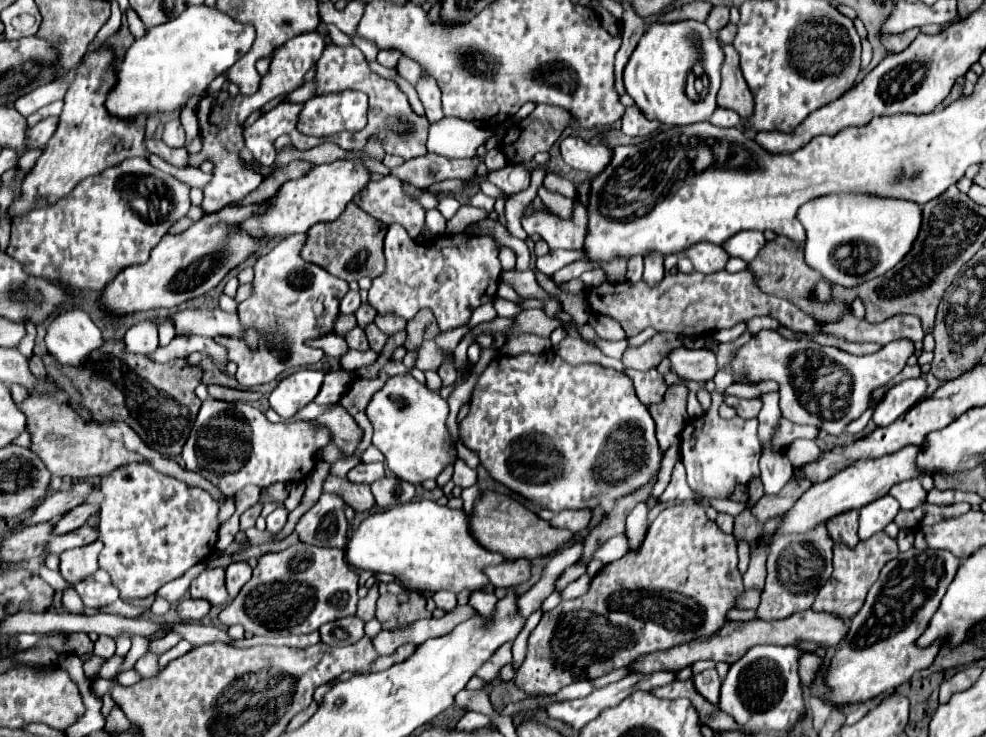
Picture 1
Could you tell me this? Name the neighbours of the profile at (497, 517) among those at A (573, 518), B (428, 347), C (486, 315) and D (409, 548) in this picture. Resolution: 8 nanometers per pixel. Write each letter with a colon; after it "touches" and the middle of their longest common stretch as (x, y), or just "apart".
A: touches (560, 528)
B: apart
C: apart
D: touches (479, 543)

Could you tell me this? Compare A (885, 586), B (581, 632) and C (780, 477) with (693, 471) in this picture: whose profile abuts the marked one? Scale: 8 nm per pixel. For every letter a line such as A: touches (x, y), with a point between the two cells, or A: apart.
A: apart
B: touches (700, 503)
C: touches (759, 463)

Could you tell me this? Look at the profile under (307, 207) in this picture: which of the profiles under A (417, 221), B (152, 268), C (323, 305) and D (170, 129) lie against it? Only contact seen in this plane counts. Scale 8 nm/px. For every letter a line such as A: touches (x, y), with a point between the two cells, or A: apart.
A: touches (361, 190)
B: touches (249, 233)
C: touches (294, 234)
D: apart

